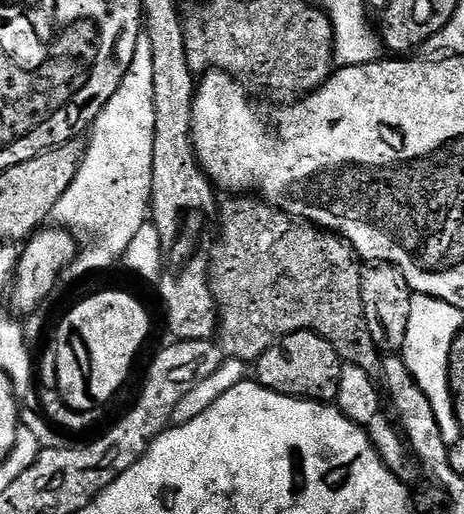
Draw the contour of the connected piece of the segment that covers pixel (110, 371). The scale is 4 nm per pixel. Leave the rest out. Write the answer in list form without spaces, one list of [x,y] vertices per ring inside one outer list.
[[[94,293],[73,308],[74,321],[78,321],[78,329],[82,329],[82,337],[90,341],[90,353],[94,353],[94,393],[98,397],[111,393],[117,398],[150,333],[150,317],[130,293]]]

